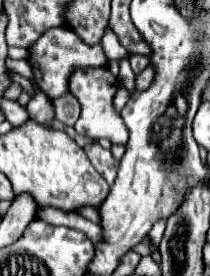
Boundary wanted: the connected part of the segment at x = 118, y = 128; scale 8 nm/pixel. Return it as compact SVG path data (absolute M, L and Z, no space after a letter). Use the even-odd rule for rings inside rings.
M80 68L74 70L68 78L68 88L70 92L78 98L80 106L82 106L82 114L76 122L76 132L88 136L90 140L100 140L100 138L108 138L112 144L126 144L126 126L120 118L120 114L114 112L112 108L112 98L118 90L118 82L116 78L108 72L108 68Z

